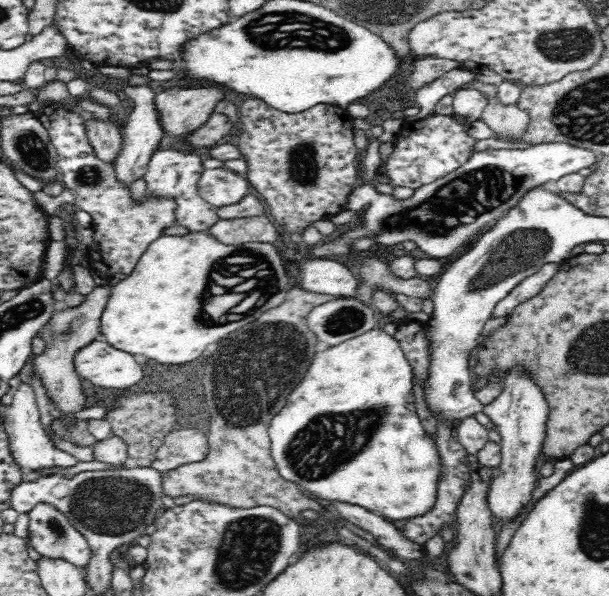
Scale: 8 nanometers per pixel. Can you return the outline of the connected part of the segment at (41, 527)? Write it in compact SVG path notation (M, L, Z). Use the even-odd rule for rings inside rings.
M39 504L28 514L30 516L28 543L39 555L64 559L76 567L86 570L92 556L92 549L90 549L86 538L70 524L68 518L60 510L57 510L52 504Z

